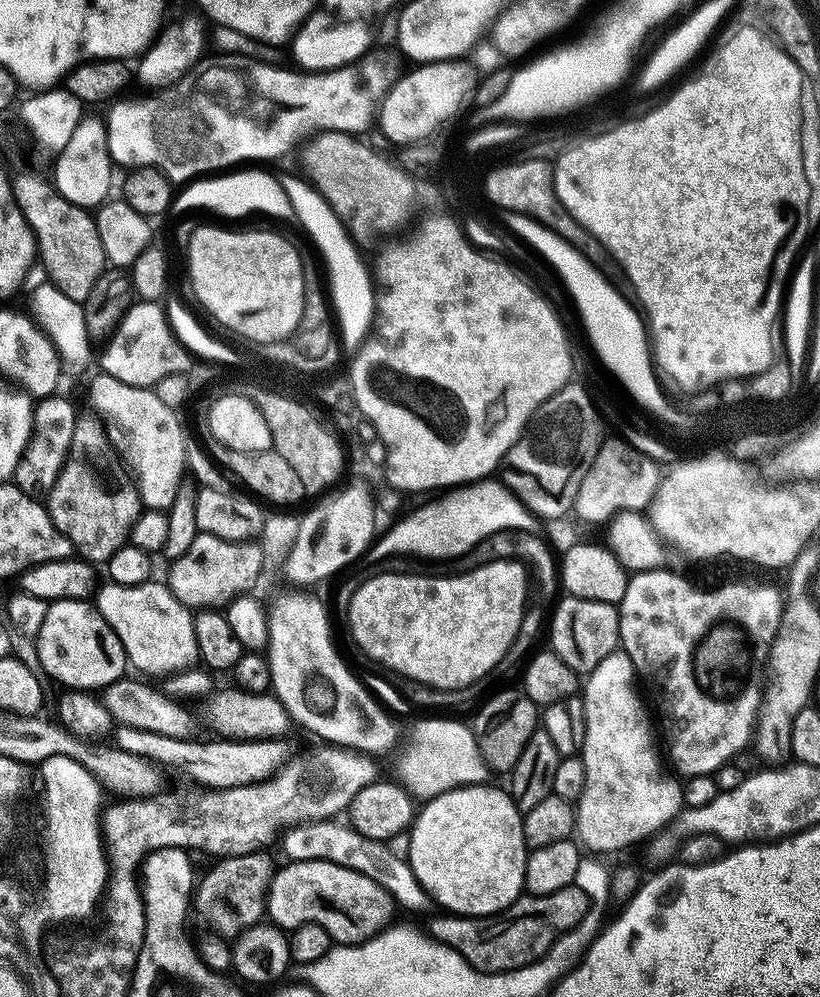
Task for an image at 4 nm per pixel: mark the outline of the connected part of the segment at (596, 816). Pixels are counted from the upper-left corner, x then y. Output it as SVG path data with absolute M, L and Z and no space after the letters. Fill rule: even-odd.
M623 650L611 652L609 656L602 658L602 662L598 662L598 666L594 666L592 672L587 673L585 680L588 681L585 684L583 681L582 684L586 718L582 759L586 766L586 786L582 790L580 799L574 804L575 835L587 851L588 848L592 851L589 853L620 852L623 848L638 843L639 840L647 841L661 830L667 829L682 811L684 790L681 781L666 767L661 749L660 752L656 749L656 736L652 733L654 720L653 717L652 720L648 717L648 708L644 705L639 690L636 689L638 673L631 657Z

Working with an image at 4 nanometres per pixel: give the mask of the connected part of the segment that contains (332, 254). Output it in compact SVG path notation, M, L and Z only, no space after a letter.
M283 176L279 177L286 196L293 208L296 222L302 226L313 244L318 248L322 256L326 284L330 293L332 310L342 332L341 345L347 351L355 351L364 340L367 339L375 319L375 287L371 271L368 270L356 250L353 242L348 238L347 227L343 225L334 214L331 206L317 194L315 188L301 177Z

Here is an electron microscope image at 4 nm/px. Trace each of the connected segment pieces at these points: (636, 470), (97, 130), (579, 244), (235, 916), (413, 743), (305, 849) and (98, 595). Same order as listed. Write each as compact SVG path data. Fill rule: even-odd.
M619 438L605 439L598 454L582 478L582 486L576 495L575 511L592 516L601 522L621 510L644 510L649 507L652 496L662 479L661 465L646 454L634 450L634 446Z
M85 115L81 119L66 146L58 152L56 160L56 180L54 187L62 198L66 198L79 208L95 209L109 199L108 187L112 184L114 165L108 153L108 126L103 119Z
M520 158L516 160L518 167L498 171L489 181L489 192L493 196L493 205L504 212L517 212L523 216L529 216L532 220L537 220L542 226L551 228L553 232L559 234L564 240L586 257L588 261L596 265L601 270L615 269L617 267L616 259L608 253L608 245L603 244L599 236L587 228L584 228L556 193L556 182L554 179L554 168L551 163L544 160L525 160Z
M264 850L242 854L241 856L226 856L215 861L216 864L204 876L204 881L199 881L198 896L202 902L202 908L208 920L217 928L219 935L224 938L233 937L244 930L249 924L257 923L260 917L263 917L266 912L266 901L268 899L268 888L272 884L274 875L274 863L268 857L269 853Z
M420 720L408 732L408 737L399 745L400 757L396 760L396 776L400 787L413 797L427 802L434 796L440 796L455 788L462 788L466 784L483 784L489 779L490 769L485 764L476 746L476 736L467 723L459 724L456 720Z
M304 822L299 826L289 827L282 836L287 859L329 860L350 870L358 870L366 874L366 878L381 884L403 911L405 908L408 912L424 912L428 907L433 907L432 895L420 885L405 857L391 852L385 841L366 838L355 832L351 826L336 823L340 822Z
M111 582L105 585L95 593L94 603L118 634L133 669L168 678L197 667L200 655L198 642L194 642L193 613L174 598L165 583L149 582L133 588Z

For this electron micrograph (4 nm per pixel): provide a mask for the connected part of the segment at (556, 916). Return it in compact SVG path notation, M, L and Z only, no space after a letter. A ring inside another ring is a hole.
M573 886L554 890L554 894L545 896L521 894L511 908L491 917L481 932L479 919L455 914L436 916L426 924L426 928L429 933L457 948L479 972L509 972L542 959L558 937L582 922L589 909L590 903L586 894L581 888Z

